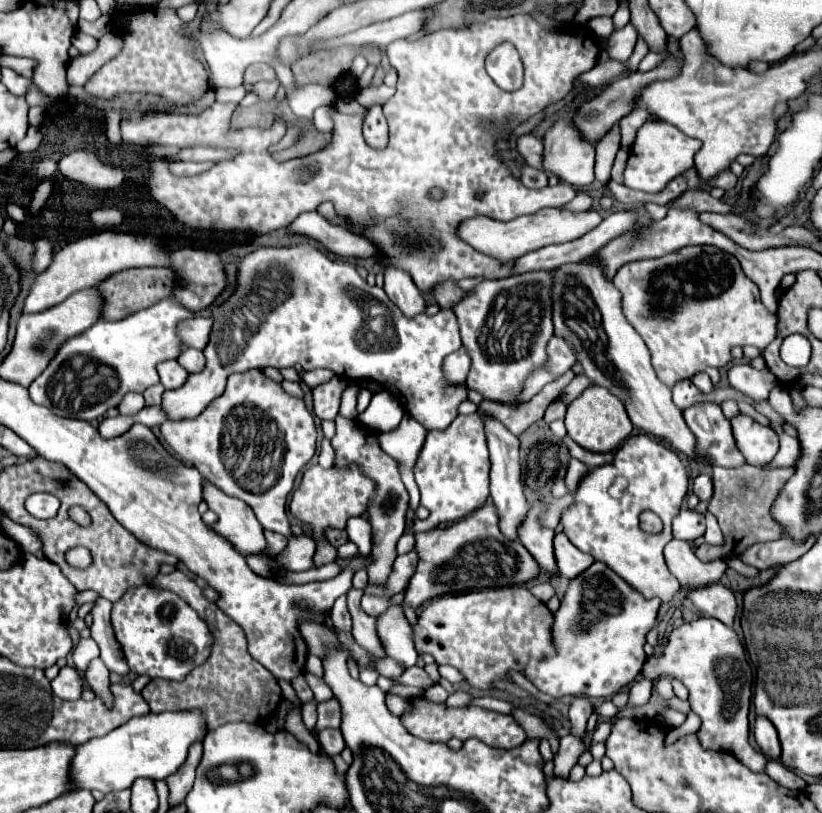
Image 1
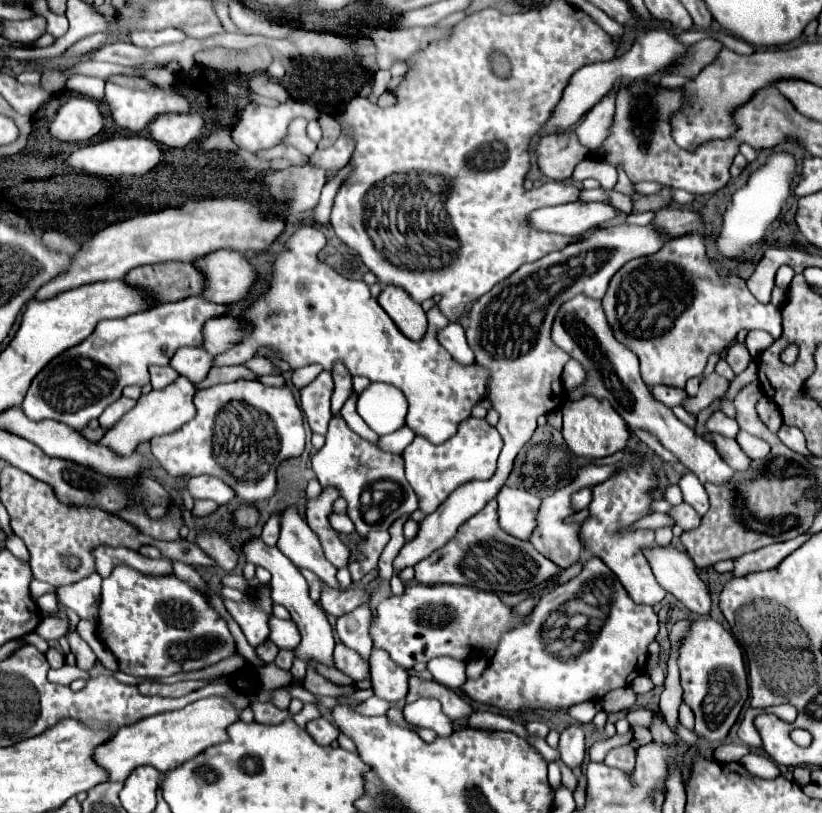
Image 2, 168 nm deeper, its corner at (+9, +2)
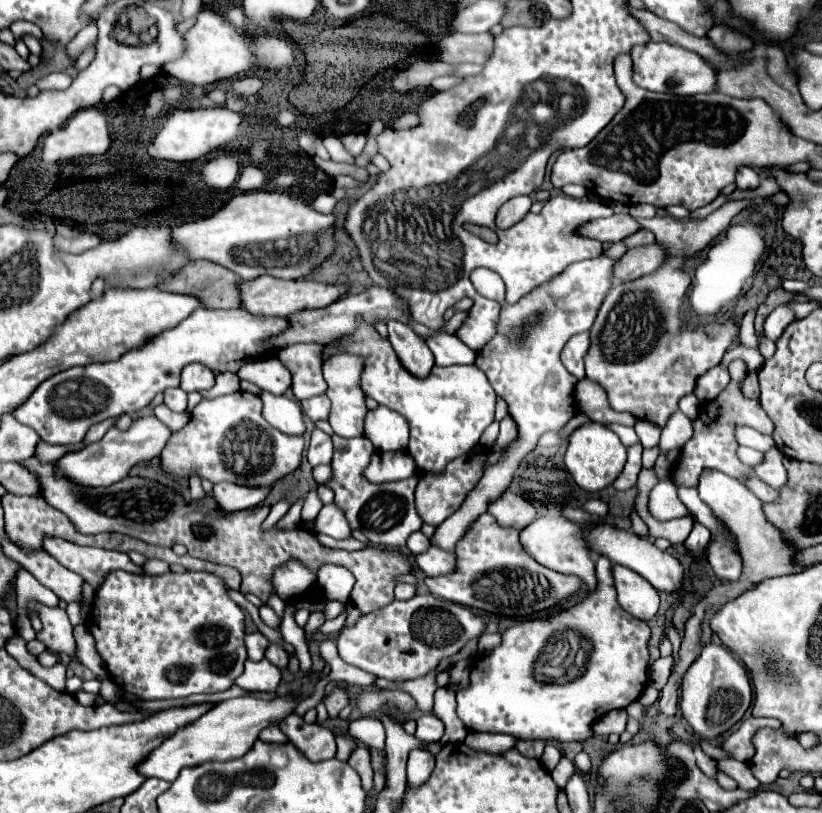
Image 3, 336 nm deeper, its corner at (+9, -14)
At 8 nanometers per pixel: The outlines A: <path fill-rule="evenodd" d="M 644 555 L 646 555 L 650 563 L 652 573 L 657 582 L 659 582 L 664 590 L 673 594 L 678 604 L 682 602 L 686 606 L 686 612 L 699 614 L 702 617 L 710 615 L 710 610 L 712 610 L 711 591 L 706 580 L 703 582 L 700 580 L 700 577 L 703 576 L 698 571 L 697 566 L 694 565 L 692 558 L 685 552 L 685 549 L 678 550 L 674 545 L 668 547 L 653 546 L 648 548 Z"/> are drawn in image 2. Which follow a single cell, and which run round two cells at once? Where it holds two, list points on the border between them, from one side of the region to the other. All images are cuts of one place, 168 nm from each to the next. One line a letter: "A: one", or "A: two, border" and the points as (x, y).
A: one

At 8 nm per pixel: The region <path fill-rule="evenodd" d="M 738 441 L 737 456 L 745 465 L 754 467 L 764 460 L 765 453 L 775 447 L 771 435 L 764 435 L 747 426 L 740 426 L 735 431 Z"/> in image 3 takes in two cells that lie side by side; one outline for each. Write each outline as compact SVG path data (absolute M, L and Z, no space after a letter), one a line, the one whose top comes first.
M740 426L735 431L736 440L738 445L752 448L761 452L767 452L775 447L775 442L771 435L764 435L757 430L753 430L747 426Z
M739 445L737 450L738 459L745 465L754 467L760 464L764 460L765 452L758 450L753 450L752 448L747 448L746 446Z

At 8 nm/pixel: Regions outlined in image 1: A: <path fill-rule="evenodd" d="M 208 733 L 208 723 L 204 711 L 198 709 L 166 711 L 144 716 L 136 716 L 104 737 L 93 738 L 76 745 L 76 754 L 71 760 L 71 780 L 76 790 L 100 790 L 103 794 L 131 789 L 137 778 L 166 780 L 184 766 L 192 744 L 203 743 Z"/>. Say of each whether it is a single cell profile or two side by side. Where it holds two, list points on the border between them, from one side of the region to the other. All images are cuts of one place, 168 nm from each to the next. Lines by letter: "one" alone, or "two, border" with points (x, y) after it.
A: one

